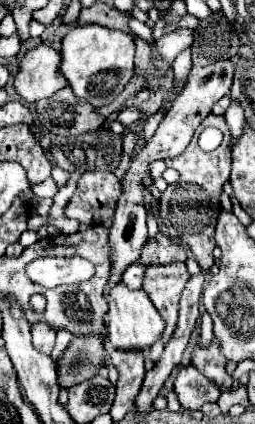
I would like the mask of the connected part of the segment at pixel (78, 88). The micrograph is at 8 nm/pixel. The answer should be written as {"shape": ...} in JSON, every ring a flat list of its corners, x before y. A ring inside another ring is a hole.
{"shape":[[96,24,74,26,62,40,60,72,68,80,70,88,74,90,74,94,78,98,84,98,92,106,106,106,106,104,112,104,118,98,118,94,124,90,128,80,132,78,132,74,134,74,134,50,136,50,134,38,128,32,110,30,110,28,102,28,102,26,96,26]]}

